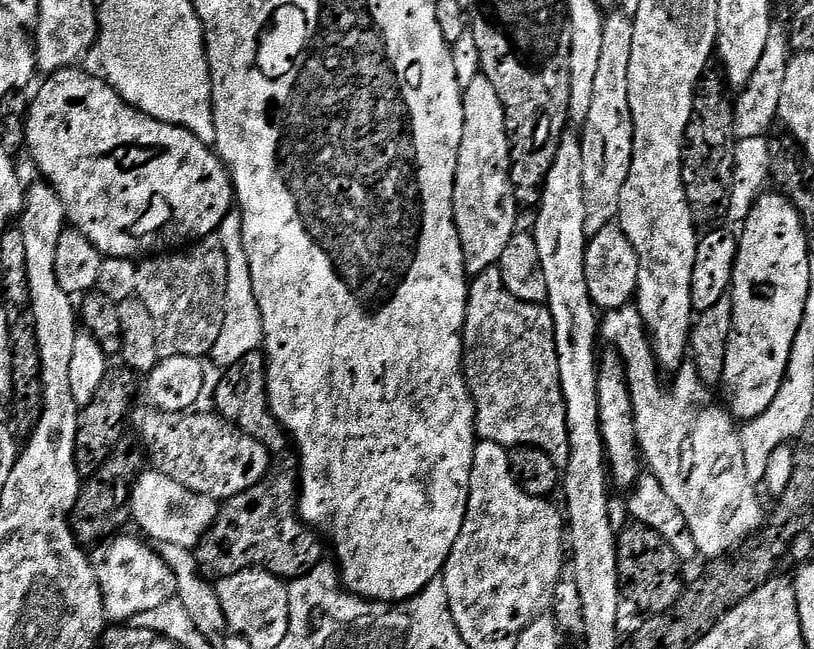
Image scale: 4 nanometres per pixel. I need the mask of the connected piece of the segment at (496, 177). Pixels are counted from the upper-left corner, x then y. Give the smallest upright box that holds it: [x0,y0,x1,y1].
[454,80,518,277]

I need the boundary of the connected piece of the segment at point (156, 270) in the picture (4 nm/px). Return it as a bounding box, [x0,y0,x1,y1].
[136,234,226,358]

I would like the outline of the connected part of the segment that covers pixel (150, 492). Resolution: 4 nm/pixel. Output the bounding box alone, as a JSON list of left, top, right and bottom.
[130,470,218,549]

